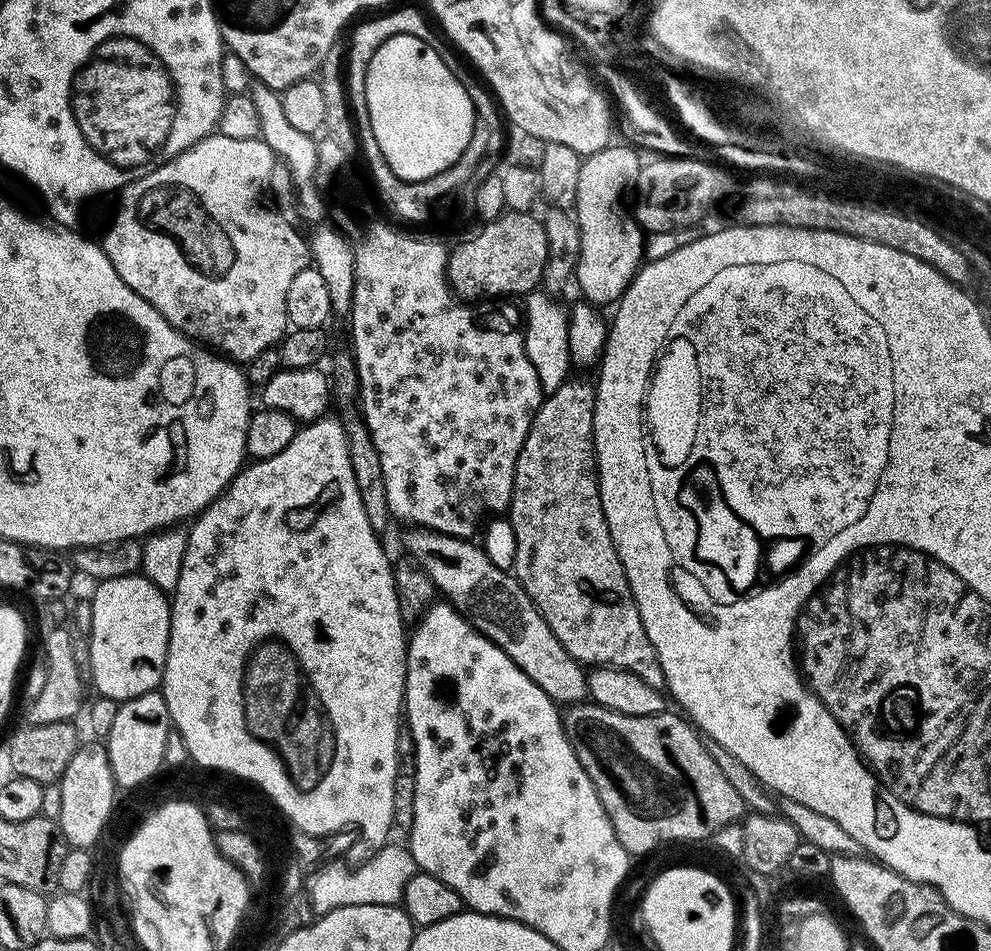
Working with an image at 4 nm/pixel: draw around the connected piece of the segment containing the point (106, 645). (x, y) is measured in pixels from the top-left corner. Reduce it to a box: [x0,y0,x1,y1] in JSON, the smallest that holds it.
[90,574,172,702]

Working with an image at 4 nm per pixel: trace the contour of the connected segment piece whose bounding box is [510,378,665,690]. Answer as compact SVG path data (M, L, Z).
M569 378L565 380L562 386L558 386L558 390L547 393L541 399L540 408L536 411L536 417L533 418L530 430L526 434L526 442L516 459L516 473L512 479L512 495L510 497L512 514L510 514L510 521L513 526L514 538L516 539L516 549L511 553L510 564L514 569L517 582L526 590L526 594L534 602L534 606L542 614L542 618L546 618L550 630L554 630L554 638L558 638L558 642L562 642L564 649L576 660L579 660L585 666L607 666L633 672L636 676L642 677L650 687L660 690L665 687L662 666L658 662L658 654L646 634L646 626L642 626L642 614L638 614L638 606L634 602L634 594L630 590L630 582L626 578L626 570L618 558L618 550L614 546L612 535L602 510L602 493L600 493L599 486L596 485L596 476L598 480L598 472L594 467L596 442L592 439L592 431L594 430L592 419L594 418L595 405L596 389L591 379L588 381Z

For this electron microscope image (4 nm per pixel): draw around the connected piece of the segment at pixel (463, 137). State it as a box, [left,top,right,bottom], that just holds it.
[362,36,478,180]

